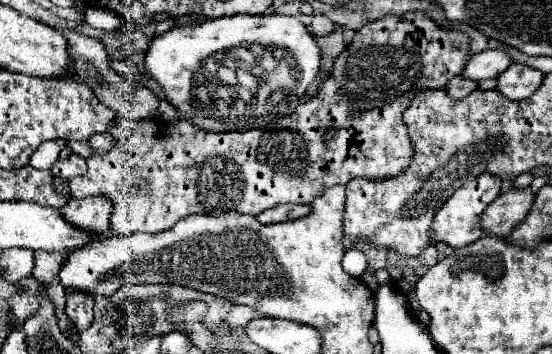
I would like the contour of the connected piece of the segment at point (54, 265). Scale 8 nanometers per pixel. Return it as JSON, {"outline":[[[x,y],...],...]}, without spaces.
{"outline":[[[35,250],[35,268],[33,268],[33,276],[43,282],[43,284],[49,284],[49,294],[51,298],[55,298],[55,308],[57,308],[57,318],[59,318],[59,324],[61,324],[61,330],[63,334],[67,334],[67,316],[63,312],[63,294],[61,294],[61,286],[57,284],[57,272],[63,264],[63,260],[67,258],[67,254],[63,252],[45,252],[45,250]]]}

